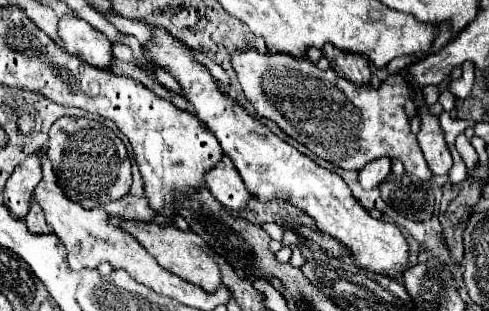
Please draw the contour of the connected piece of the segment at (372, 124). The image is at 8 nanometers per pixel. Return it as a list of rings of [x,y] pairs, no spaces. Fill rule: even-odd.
[[[245,51],[235,55],[231,63],[245,97],[255,105],[257,113],[275,121],[289,137],[311,149],[317,157],[345,171],[361,171],[369,161],[381,157],[401,159],[407,175],[421,181],[433,177],[413,139],[403,107],[415,95],[415,89],[401,75],[389,75],[379,89],[373,89],[371,85],[355,85],[335,75],[335,71],[331,73],[331,69],[319,71],[307,59],[295,59],[285,53],[261,55]]]

